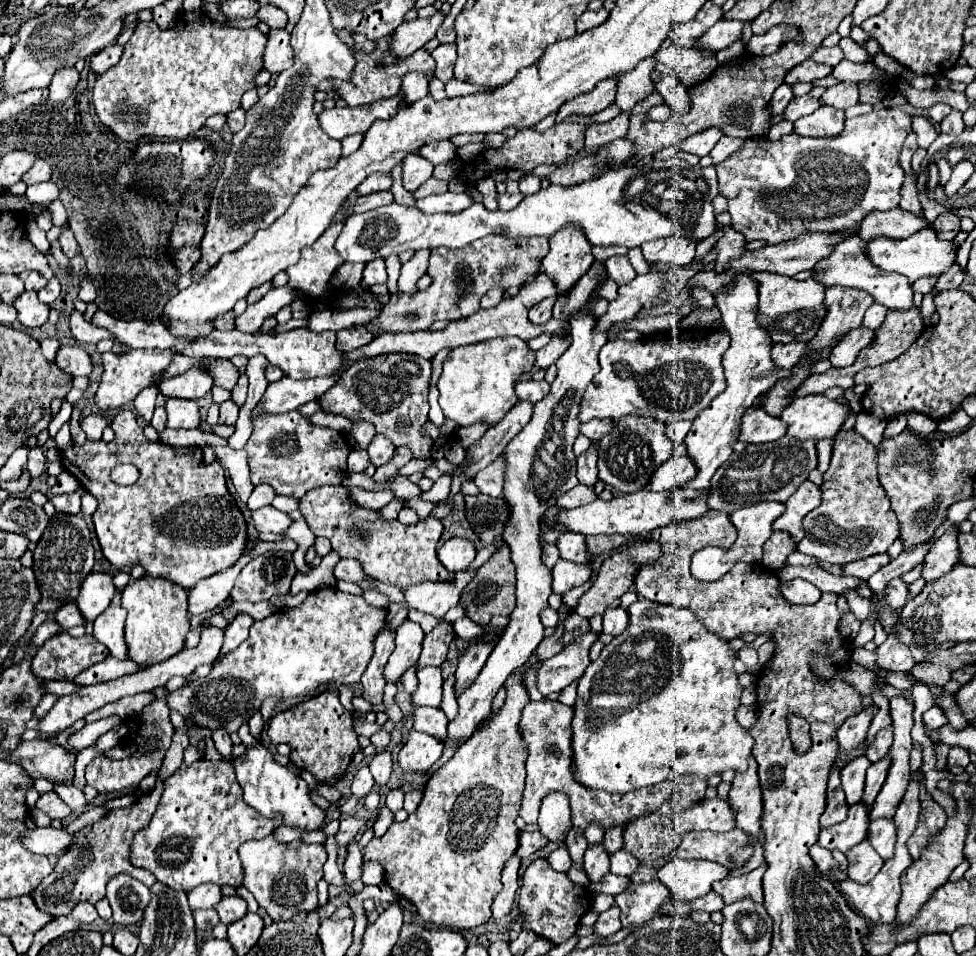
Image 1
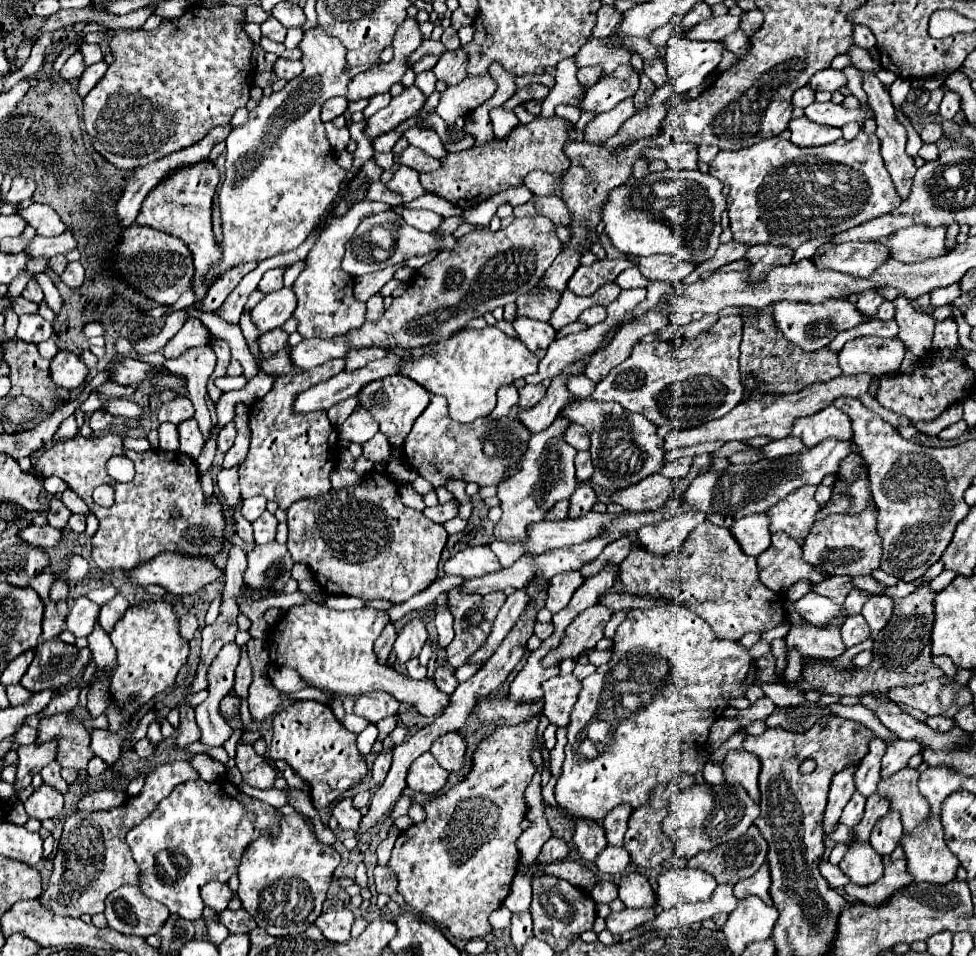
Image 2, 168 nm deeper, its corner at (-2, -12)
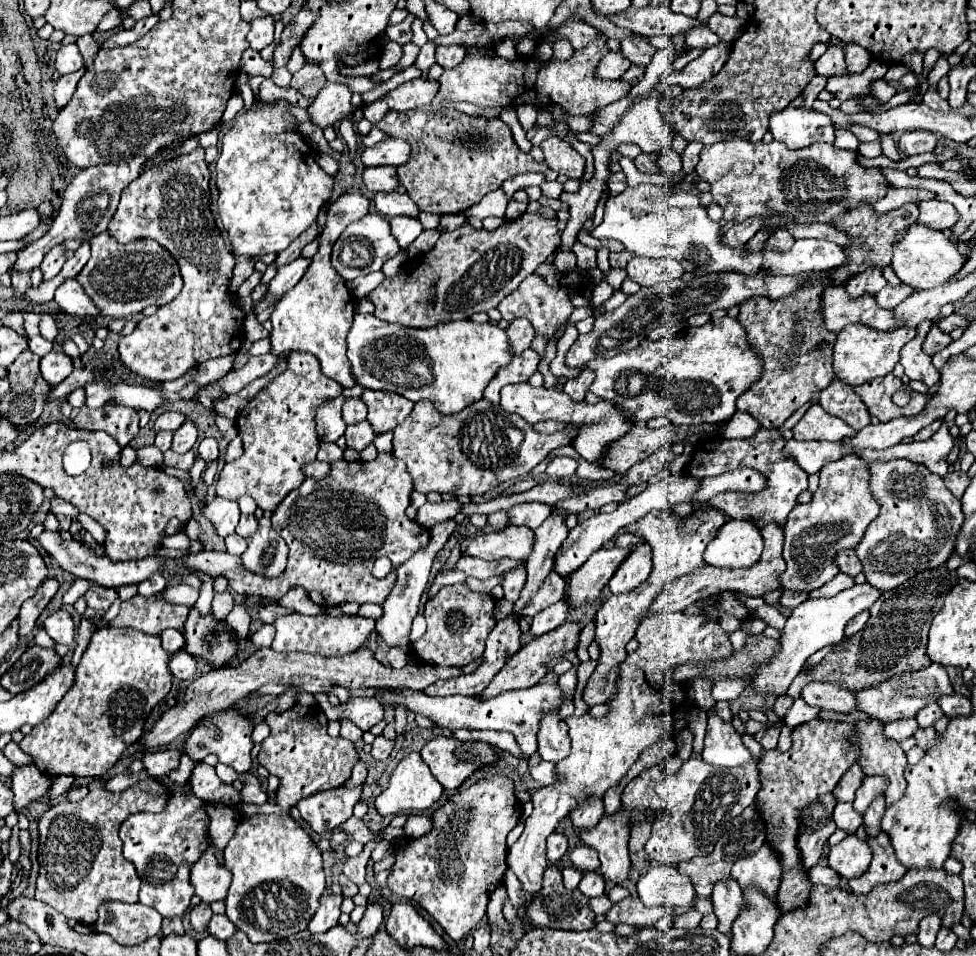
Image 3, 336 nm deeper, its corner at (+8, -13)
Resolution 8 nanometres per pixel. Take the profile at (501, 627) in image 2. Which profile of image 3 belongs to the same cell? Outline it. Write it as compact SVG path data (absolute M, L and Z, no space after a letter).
M519 565L517 569L511 569L505 573L503 577L503 589L505 589L505 599L509 601L517 601L523 585L527 581L527 569L525 565Z

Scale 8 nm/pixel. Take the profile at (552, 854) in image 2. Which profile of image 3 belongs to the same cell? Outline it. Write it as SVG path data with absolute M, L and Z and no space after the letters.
M551 833L547 839L547 857L549 863L559 861L567 851L567 837L563 833Z

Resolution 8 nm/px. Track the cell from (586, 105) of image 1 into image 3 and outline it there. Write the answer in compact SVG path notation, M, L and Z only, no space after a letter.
M609 51L597 65L599 79L617 79L631 67L631 61L621 51Z

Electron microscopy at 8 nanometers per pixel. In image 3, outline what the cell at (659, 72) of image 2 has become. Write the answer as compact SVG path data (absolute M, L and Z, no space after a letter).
M635 33L621 41L621 51L633 65L649 65L653 59L655 47L649 43L649 39L645 35Z

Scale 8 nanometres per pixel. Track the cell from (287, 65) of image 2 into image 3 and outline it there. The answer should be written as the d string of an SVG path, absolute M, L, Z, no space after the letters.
M281 67L281 69L273 71L271 79L273 79L273 83L279 85L279 87L289 87L289 83L291 83L291 73L287 71L287 67Z

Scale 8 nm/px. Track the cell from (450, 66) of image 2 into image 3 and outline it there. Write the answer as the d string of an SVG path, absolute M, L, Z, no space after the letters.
M451 45L451 47L437 47L437 63L445 69L457 67L467 55L467 49L461 45Z

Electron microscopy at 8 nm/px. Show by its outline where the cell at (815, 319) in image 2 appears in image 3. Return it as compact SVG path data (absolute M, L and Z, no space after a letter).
M827 289L821 301L821 313L825 317L825 325L829 331L839 333L843 327L853 323L863 323L881 331L891 331L901 325L899 319L893 317L893 309L881 309L875 301L875 295L869 297L849 297L845 289Z

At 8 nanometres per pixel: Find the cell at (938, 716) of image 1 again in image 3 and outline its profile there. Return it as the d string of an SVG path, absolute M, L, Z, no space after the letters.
M937 703L933 705L925 705L925 709L919 709L917 711L917 721L919 721L919 727L931 727L939 717L941 717L941 707Z

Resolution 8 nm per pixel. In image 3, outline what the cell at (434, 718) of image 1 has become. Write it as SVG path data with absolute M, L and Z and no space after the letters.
M435 737L435 739L431 739L421 749L421 757L429 765L433 777L447 791L453 791L453 789L461 787L463 781L467 781L477 769L481 769L485 765L493 765L493 763L499 761L499 755L497 755L497 751L495 751L493 745L483 743L483 741L467 741L467 743L461 743L461 741L453 739L453 737Z

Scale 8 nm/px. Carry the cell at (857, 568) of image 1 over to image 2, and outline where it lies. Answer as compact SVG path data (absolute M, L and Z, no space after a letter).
M829 576L827 580L813 584L813 592L827 596L829 600L835 600L835 604L843 604L847 594L853 590L851 580L851 576Z

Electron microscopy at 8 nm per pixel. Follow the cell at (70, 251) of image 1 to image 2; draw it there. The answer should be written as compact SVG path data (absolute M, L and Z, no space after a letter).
M69 262L65 272L61 274L61 280L69 286L69 288L79 288L85 282L85 270L79 262Z

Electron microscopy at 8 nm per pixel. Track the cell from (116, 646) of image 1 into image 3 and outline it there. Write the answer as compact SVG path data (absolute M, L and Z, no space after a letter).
M91 585L91 589L85 593L87 607L95 611L107 611L115 599L117 599L117 591L105 589L103 585Z

